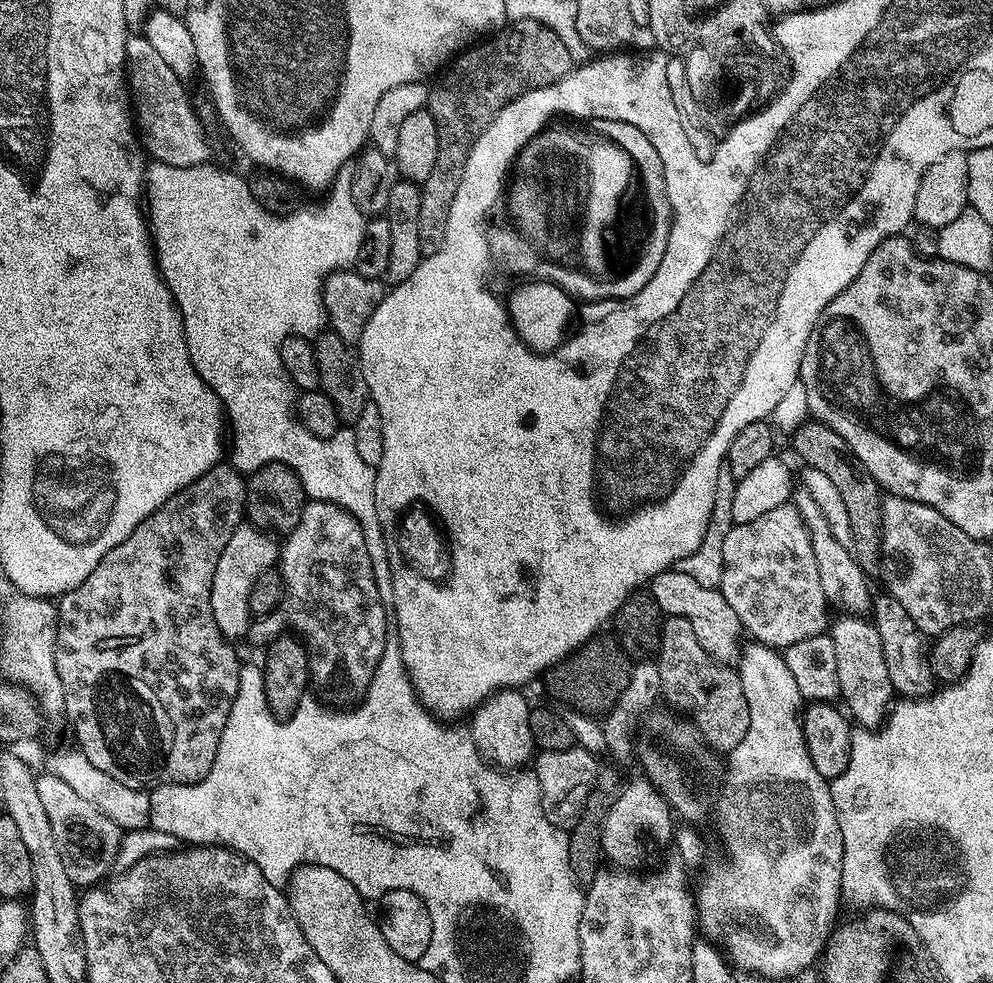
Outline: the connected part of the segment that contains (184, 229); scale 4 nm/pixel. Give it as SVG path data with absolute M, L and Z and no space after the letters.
M149 163L144 169L144 182L146 185L146 220L150 225L150 236L152 247L156 253L156 266L160 269L160 278L165 286L170 290L172 301L176 304L176 309L180 312L180 317L184 323L184 337L188 347L188 357L194 366L194 370L202 378L202 382L207 388L220 399L220 406L224 410L227 427L232 432L232 457L230 463L232 467L238 469L241 474L251 474L259 470L263 464L285 464L296 473L300 484L304 488L305 497L308 500L321 500L322 502L332 502L342 510L346 510L354 519L359 522L362 530L362 538L366 538L366 554L370 554L370 566L374 570L376 583L381 586L388 586L392 583L392 571L390 570L390 558L388 557L388 547L382 526L378 522L378 510L374 506L374 482L376 481L376 469L366 466L362 462L362 457L358 455L358 450L354 447L354 434L350 430L341 430L328 440L318 438L310 434L310 430L304 428L299 415L294 407L298 396L294 391L294 385L288 379L286 370L282 366L280 357L280 347L288 336L307 336L315 337L317 333L325 327L326 317L324 315L324 279L331 272L337 272L339 268L352 268L358 258L358 246L362 246L362 234L366 217L364 213L354 206L352 197L352 164L343 164L340 173L336 175L334 183L331 185L328 197L321 202L320 208L307 208L301 206L294 212L286 216L277 216L275 212L268 212L250 194L250 186L245 177L235 176L232 172L219 172L213 167L213 163L199 164L183 168L182 166L170 166L169 164Z

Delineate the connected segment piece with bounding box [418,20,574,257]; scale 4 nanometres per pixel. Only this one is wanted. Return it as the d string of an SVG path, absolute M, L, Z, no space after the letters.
M533 20L511 21L483 42L459 53L447 65L446 71L439 77L440 85L429 91L426 105L428 113L434 118L434 126L438 126L438 158L434 158L434 170L430 170L430 178L422 182L420 189L422 210L418 210L418 242L421 257L433 256L435 252L442 250L446 238L446 218L450 218L450 205L454 202L454 194L458 194L458 182L462 182L466 158L470 158L470 150L474 150L474 142L478 142L482 130L486 130L486 126L490 126L490 122L494 122L496 115L510 102L514 102L514 98L530 90L558 83L573 67L570 50L566 50L562 38L558 38L554 30L544 28L542 22Z

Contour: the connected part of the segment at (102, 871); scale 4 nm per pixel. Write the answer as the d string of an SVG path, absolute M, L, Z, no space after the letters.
M47 774L37 775L36 790L38 799L46 810L46 818L50 820L50 830L54 832L54 843L58 845L62 866L66 869L66 874L70 874L72 883L77 886L92 886L103 881L109 875L108 867L120 848L121 829L81 795L74 794L61 778Z

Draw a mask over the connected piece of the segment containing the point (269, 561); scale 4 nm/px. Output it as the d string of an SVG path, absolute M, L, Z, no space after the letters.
M252 526L237 528L234 534L230 534L230 542L226 542L226 550L222 550L222 558L218 558L218 570L214 570L210 594L212 617L218 630L229 642L242 639L248 627L254 623L250 610L250 590L254 590L254 578L268 568L276 568L278 564L278 544L264 536L263 531Z

